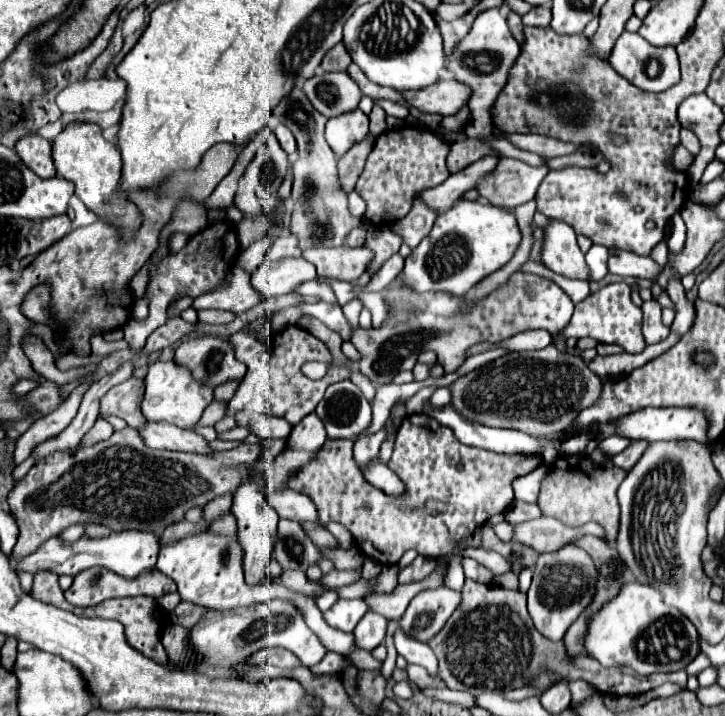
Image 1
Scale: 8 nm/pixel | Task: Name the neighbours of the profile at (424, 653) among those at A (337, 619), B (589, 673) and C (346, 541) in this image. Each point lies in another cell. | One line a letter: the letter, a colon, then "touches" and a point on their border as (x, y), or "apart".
A: apart
B: touches (435, 656)
C: apart

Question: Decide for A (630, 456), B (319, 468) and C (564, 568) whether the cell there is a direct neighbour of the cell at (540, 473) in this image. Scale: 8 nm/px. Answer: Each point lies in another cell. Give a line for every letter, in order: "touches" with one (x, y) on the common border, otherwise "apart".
A: apart
B: touches (523, 476)
C: apart

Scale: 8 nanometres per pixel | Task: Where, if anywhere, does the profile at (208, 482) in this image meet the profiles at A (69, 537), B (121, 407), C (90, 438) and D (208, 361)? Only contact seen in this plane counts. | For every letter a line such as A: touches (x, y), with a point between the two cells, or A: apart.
A: touches (67, 526)
B: touches (133, 428)
C: touches (90, 445)
D: apart

